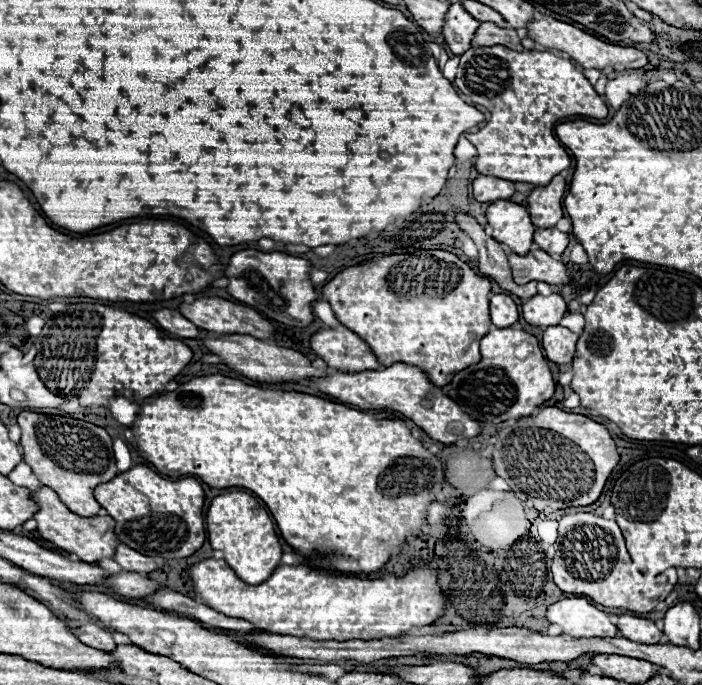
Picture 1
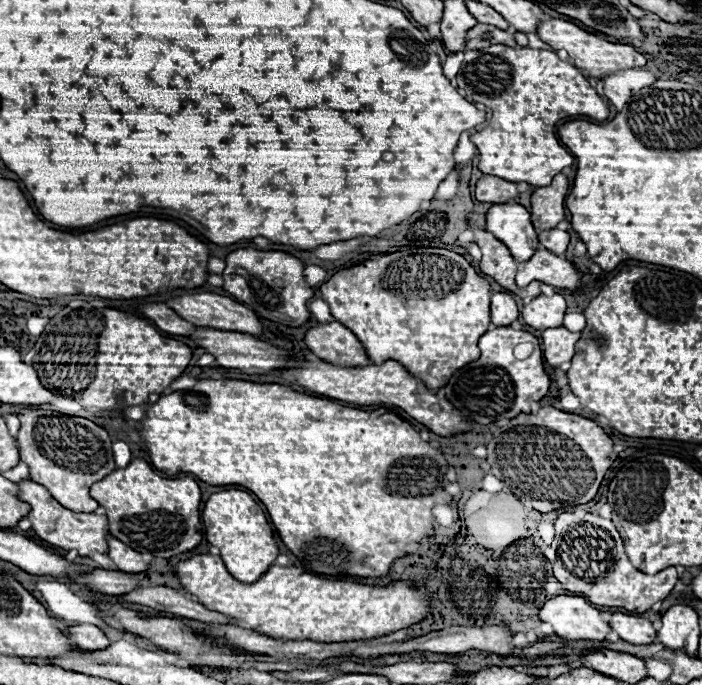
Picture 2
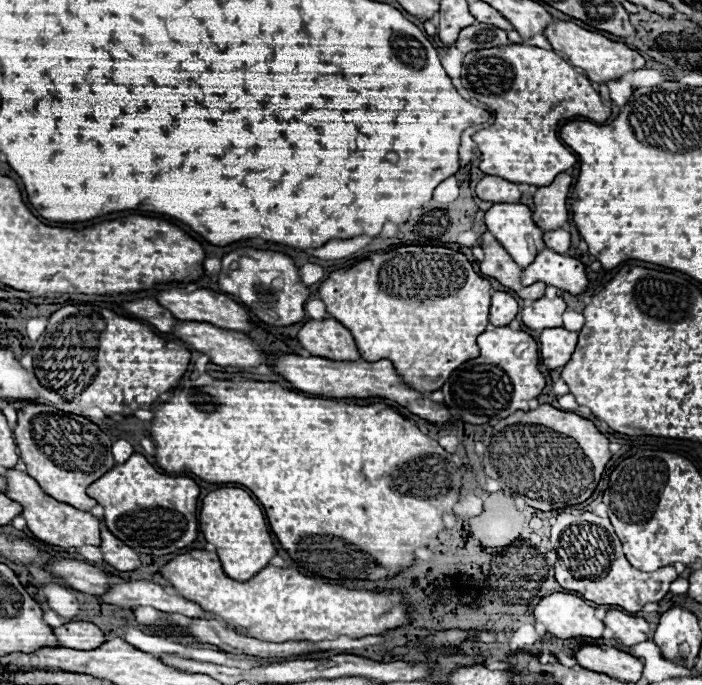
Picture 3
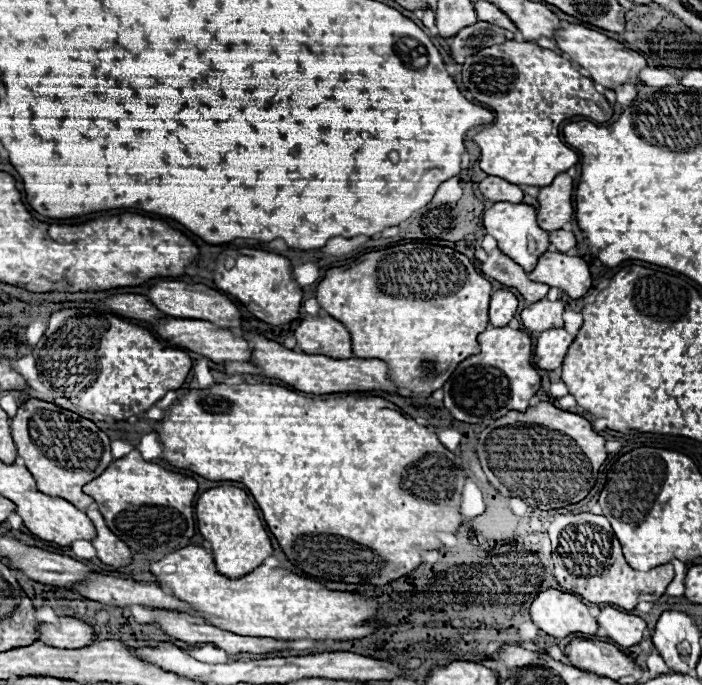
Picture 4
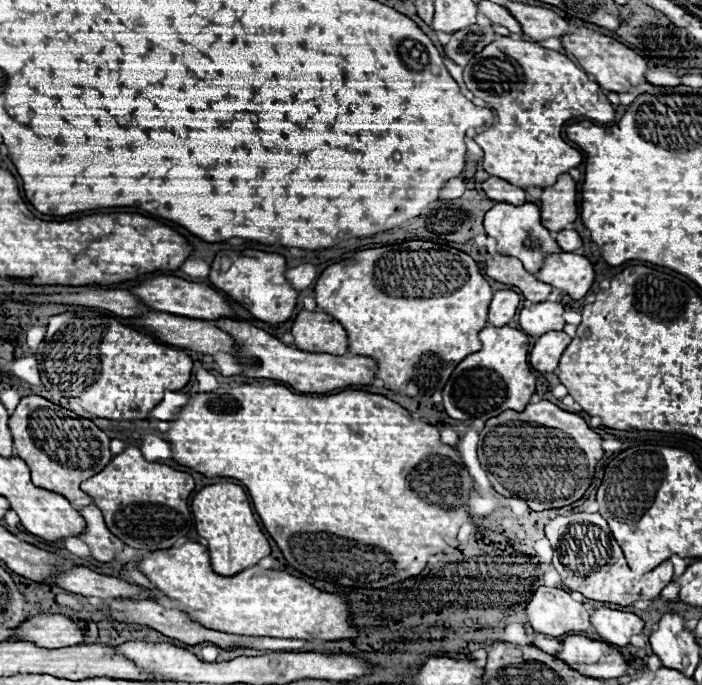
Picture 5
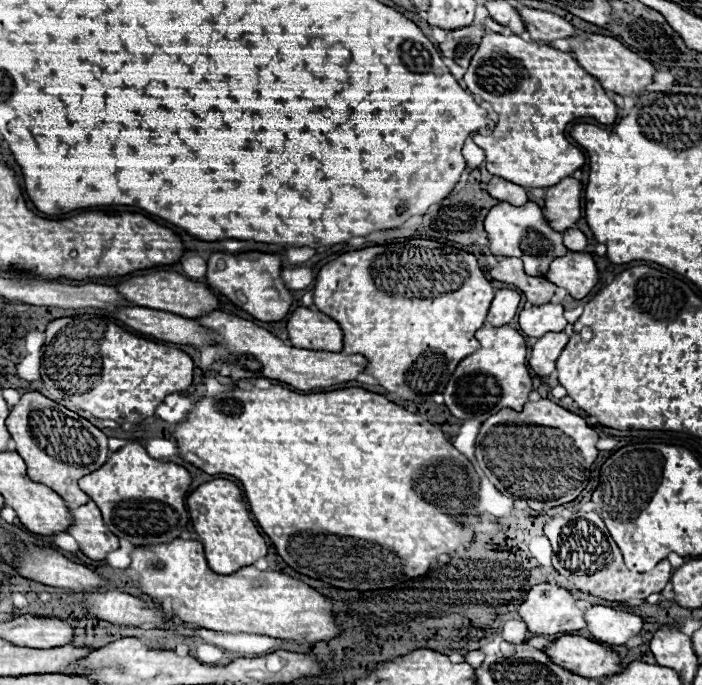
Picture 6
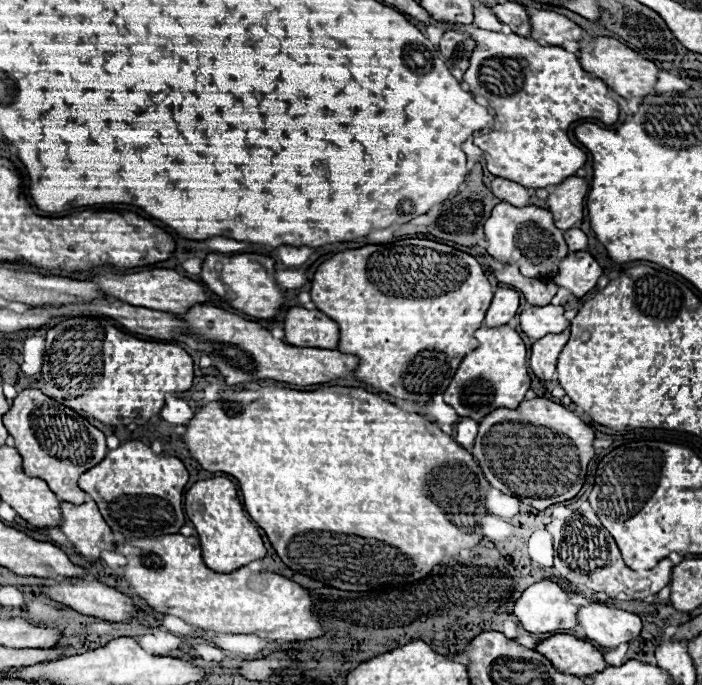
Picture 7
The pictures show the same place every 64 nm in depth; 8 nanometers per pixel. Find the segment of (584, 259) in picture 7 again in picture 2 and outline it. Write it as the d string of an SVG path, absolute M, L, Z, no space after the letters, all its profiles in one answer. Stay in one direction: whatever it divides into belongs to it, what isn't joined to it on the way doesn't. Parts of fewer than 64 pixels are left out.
M538 248L528 262L518 264L516 284L526 286L534 280L566 290L580 288L580 272L576 270L574 262L556 256L546 248Z

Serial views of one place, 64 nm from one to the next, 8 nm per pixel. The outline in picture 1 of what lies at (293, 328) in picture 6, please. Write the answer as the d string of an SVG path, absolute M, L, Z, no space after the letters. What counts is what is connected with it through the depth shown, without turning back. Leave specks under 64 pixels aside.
M344 326L318 330L310 338L310 346L334 370L362 372L368 368L380 368L368 344Z

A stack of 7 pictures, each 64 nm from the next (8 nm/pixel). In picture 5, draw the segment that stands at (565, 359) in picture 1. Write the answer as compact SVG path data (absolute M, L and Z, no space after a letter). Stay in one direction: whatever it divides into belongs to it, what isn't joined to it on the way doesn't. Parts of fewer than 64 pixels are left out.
M554 330L554 332L546 332L538 338L538 342L532 346L530 352L530 364L534 370L548 374L554 372L558 368L560 356L566 350L566 346L570 344L570 336L562 330Z

